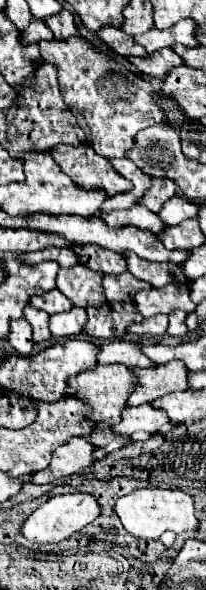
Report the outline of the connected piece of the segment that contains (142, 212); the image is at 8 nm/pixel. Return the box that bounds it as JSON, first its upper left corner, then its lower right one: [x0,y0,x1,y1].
[100,203,166,235]

